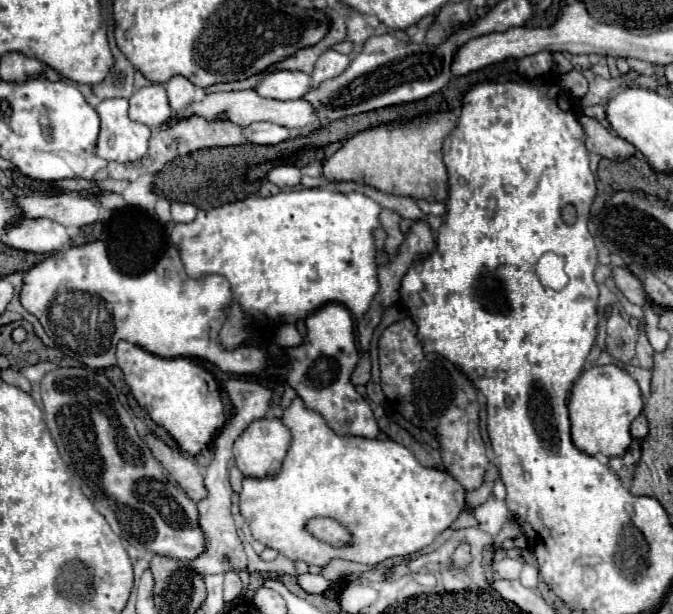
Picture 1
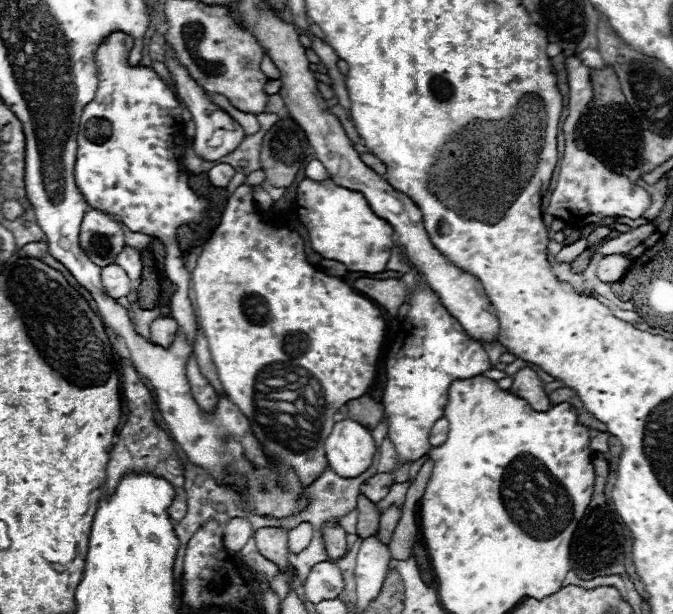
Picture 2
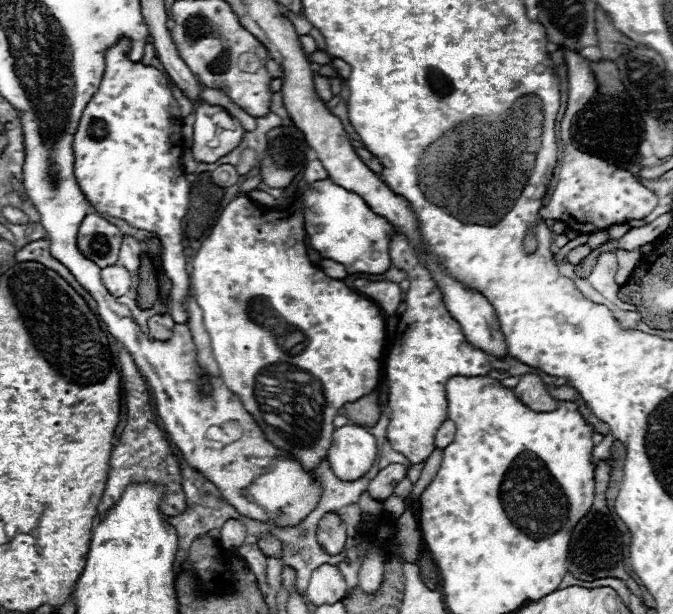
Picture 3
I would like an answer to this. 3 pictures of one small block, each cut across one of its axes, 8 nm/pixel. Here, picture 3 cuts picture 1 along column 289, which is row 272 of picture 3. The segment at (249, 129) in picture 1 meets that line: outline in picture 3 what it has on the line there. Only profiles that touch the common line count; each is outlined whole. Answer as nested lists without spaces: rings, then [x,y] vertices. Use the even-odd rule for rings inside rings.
[[[124,236],[122,240],[122,248],[120,248],[120,256],[118,256],[118,264],[122,264],[132,276],[138,274],[140,268],[140,242],[136,242],[134,238]]]

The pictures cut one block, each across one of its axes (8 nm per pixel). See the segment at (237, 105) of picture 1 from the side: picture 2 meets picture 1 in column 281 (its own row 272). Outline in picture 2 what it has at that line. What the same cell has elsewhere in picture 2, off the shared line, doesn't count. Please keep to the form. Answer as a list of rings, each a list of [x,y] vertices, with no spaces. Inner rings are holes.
[[[118,264],[104,266],[100,276],[102,276],[102,286],[106,288],[106,292],[112,298],[118,300],[118,298],[130,294],[130,278],[128,278],[128,274]]]

